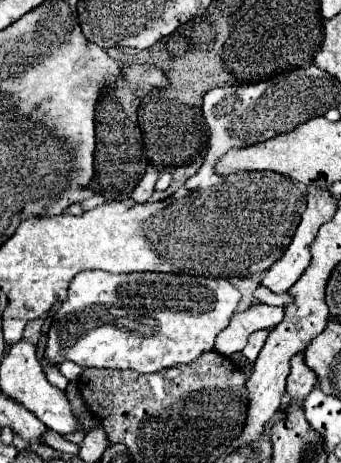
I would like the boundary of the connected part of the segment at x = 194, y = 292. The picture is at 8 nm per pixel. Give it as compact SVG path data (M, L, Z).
M80 271L68 289L66 301L54 315L48 331L48 347L44 357L50 363L66 359L82 367L98 369L132 369L136 373L156 373L180 363L194 361L200 353L214 349L216 335L228 325L240 301L238 289L228 279L196 277L186 273L106 273Z

